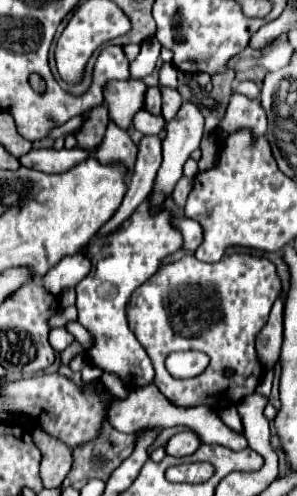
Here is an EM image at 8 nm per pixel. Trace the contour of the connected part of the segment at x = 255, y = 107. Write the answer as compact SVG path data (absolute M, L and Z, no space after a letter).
M233 93L225 115L221 117L217 129L215 129L215 141L217 147L225 147L225 139L237 131L249 129L253 139L259 139L267 131L267 117L263 107L259 105L259 99L247 99L245 95Z

